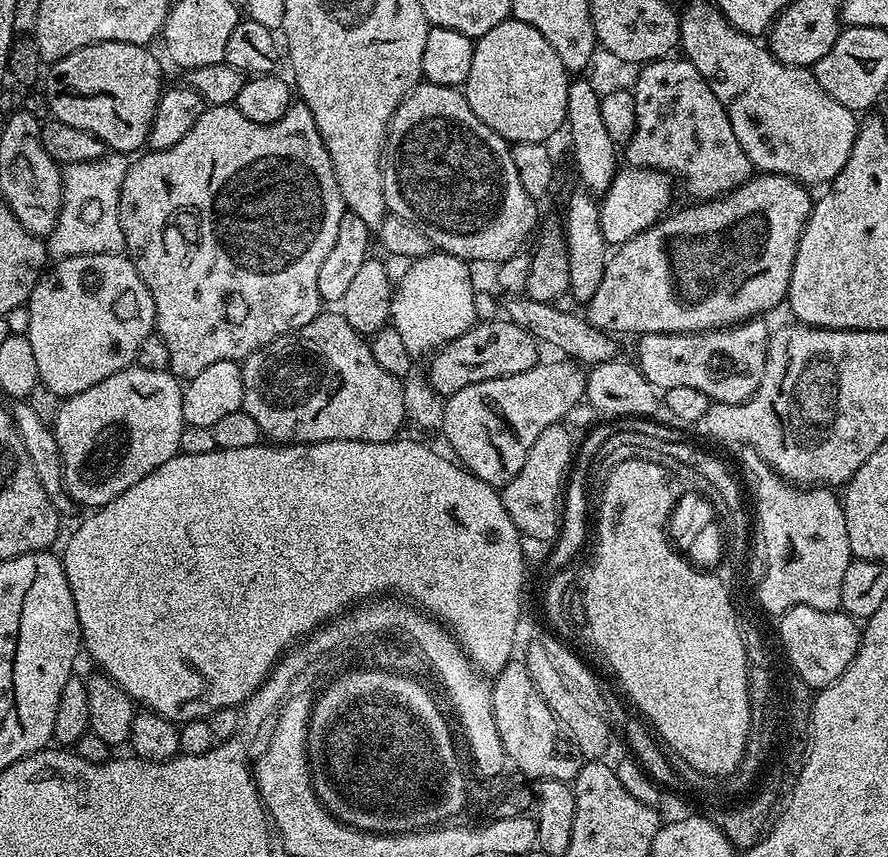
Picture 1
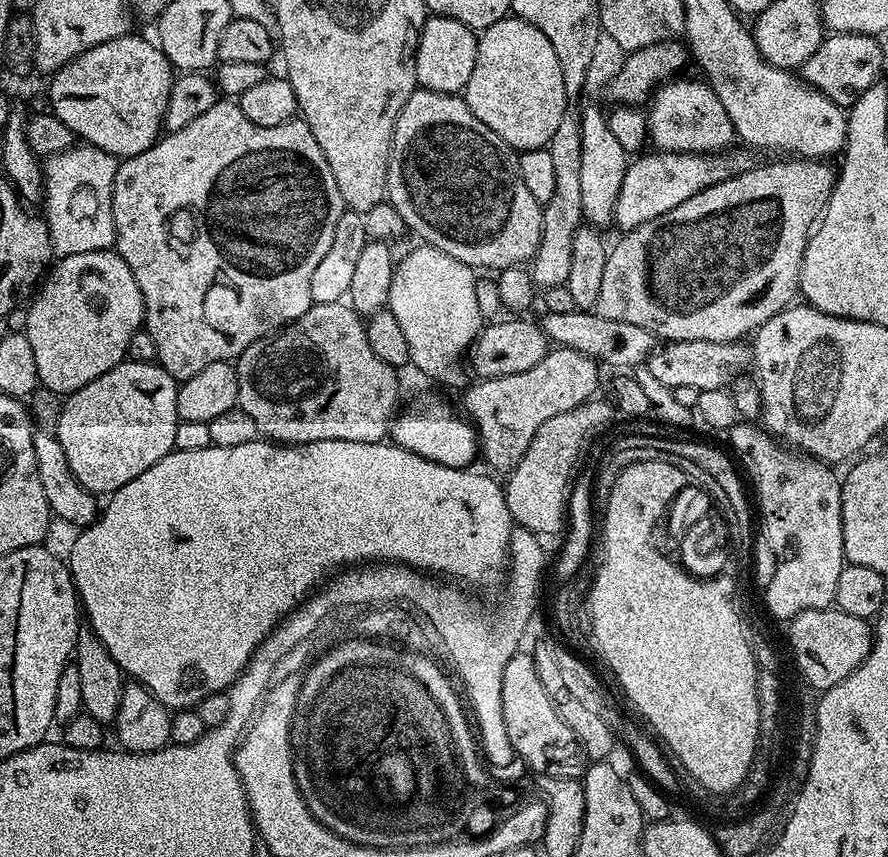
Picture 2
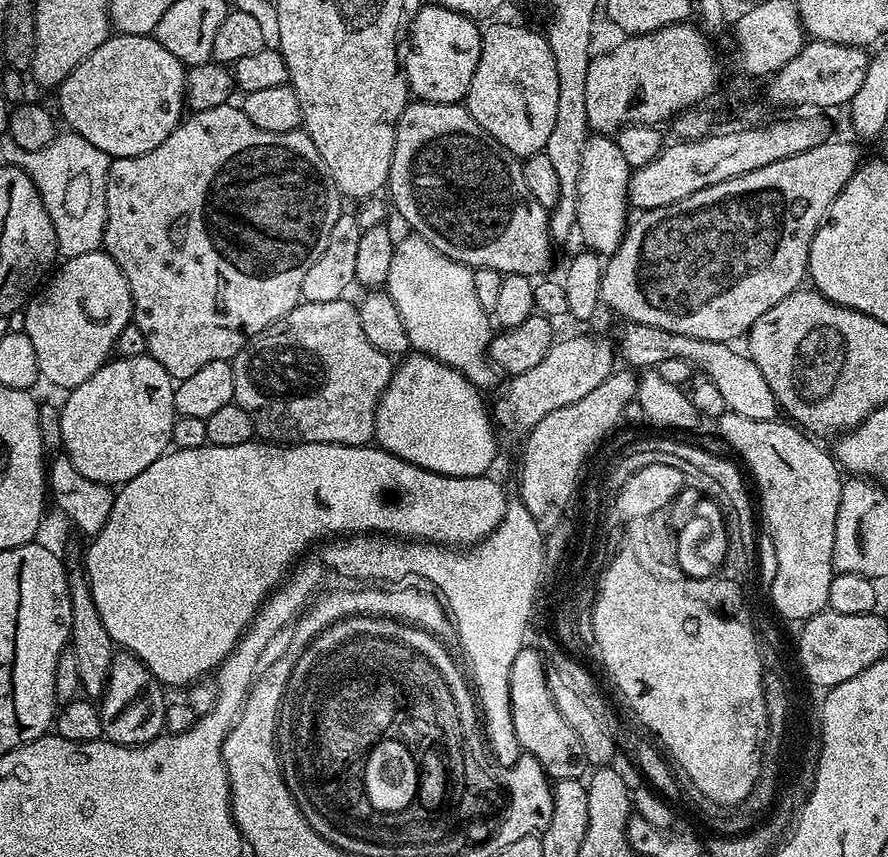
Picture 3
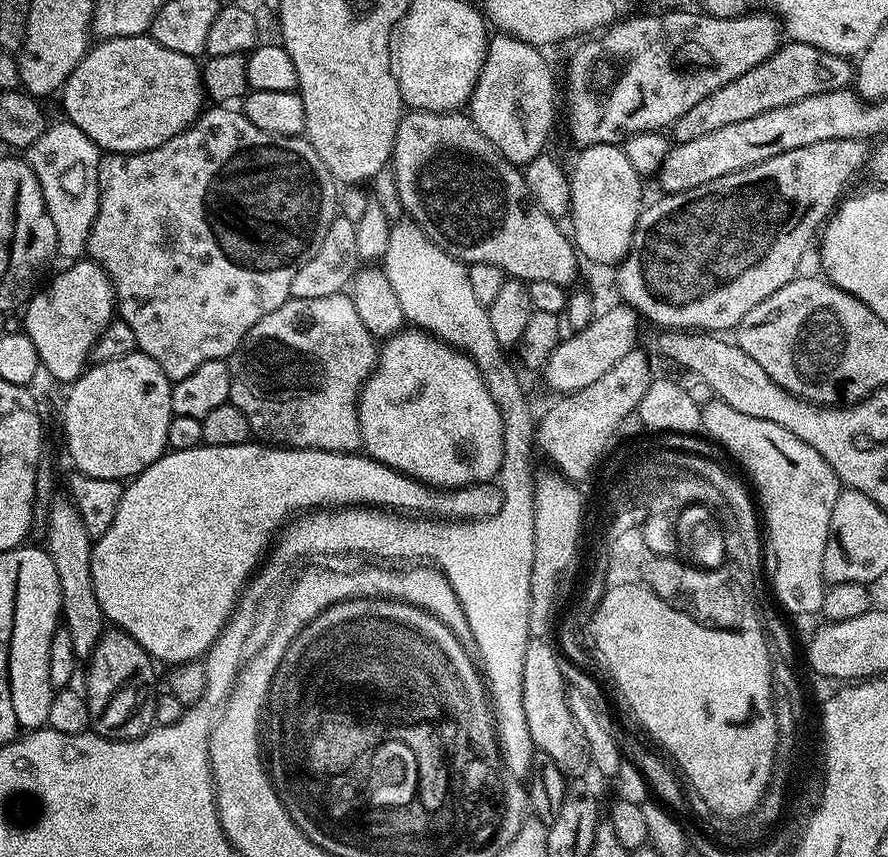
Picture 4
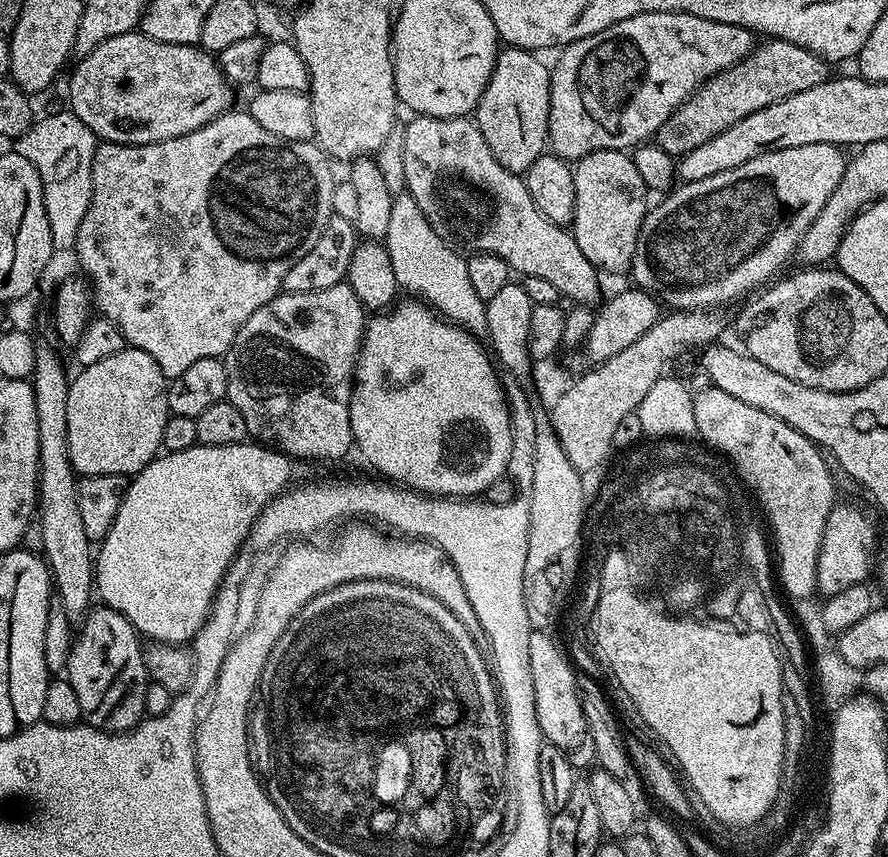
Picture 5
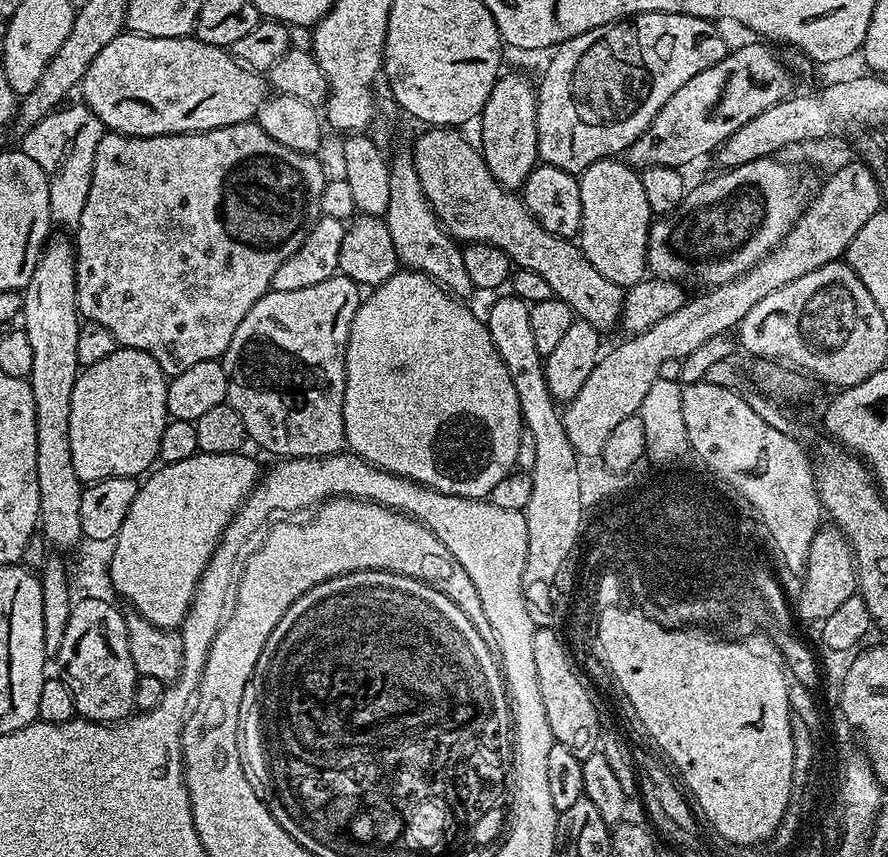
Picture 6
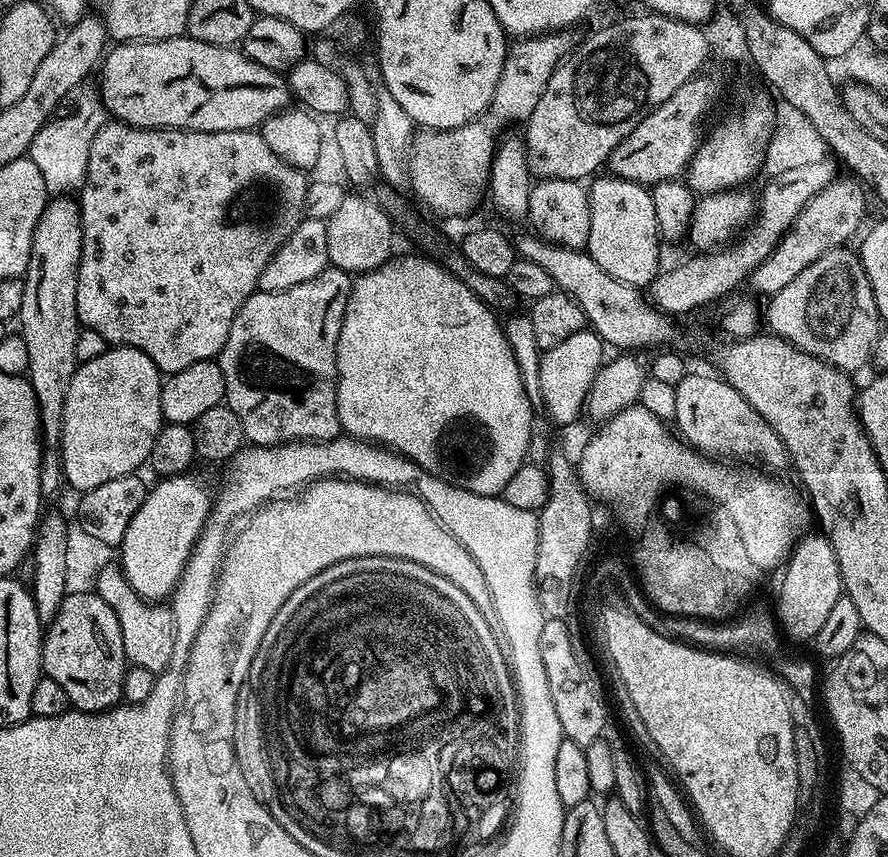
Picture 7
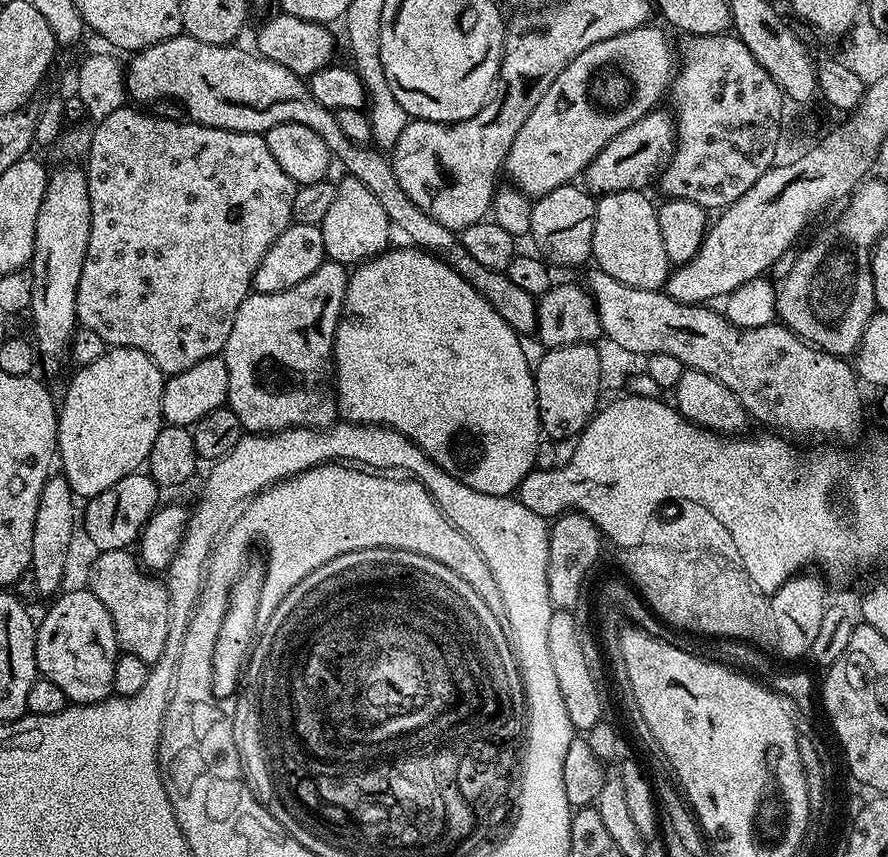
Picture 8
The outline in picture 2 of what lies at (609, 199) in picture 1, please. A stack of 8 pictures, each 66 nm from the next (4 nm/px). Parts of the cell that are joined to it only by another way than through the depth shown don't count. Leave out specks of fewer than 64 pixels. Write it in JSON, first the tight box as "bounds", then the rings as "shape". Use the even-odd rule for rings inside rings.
{"bounds":[612,150,750,233],"shape":[[[652,150],[649,151],[649,156],[644,156],[645,154],[637,155],[629,163],[626,174],[622,178],[622,190],[618,190],[618,202],[614,206],[614,214],[612,215],[615,227],[620,227],[619,231],[621,233],[634,230],[638,226],[642,226],[642,222],[650,222],[654,218],[666,214],[666,210],[674,210],[674,206],[682,206],[682,202],[686,202],[686,198],[694,198],[694,194],[698,194],[718,182],[729,180],[731,176],[737,176],[739,172],[747,172],[750,167],[747,156],[749,153],[747,151],[744,151],[745,153],[736,151],[725,150],[719,154],[705,154],[703,152]]]}

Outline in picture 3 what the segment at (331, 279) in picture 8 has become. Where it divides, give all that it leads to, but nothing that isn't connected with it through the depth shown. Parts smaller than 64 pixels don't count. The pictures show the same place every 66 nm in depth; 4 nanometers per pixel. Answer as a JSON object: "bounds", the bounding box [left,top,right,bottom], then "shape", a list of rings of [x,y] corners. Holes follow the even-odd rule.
{"bounds":[230,298,394,446],"shape":[[[341,298],[334,302],[310,302],[304,300],[297,304],[294,310],[290,310],[278,323],[272,327],[262,330],[253,340],[240,351],[237,356],[230,361],[234,370],[234,394],[233,401],[250,418],[256,427],[256,436],[268,442],[275,442],[281,446],[289,444],[362,444],[365,446],[373,443],[376,435],[376,407],[380,401],[380,395],[386,390],[394,371],[393,357],[382,354],[366,342],[366,333],[362,330],[360,321],[360,309],[355,303],[351,304],[348,298]]]}

